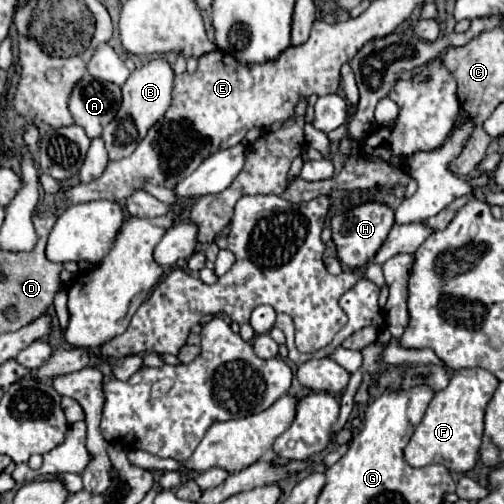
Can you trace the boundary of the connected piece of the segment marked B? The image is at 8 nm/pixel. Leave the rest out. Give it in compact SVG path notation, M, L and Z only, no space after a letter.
M155 58L149 64L135 68L135 72L131 72L127 84L123 84L123 88L121 88L123 104L121 104L115 120L111 120L111 124L107 124L101 134L105 148L109 152L109 160L121 160L121 158L131 156L135 152L135 148L141 144L141 140L147 134L147 130L151 128L151 124L155 124L163 116L163 112L171 104L173 76L175 74L173 74L169 62L163 58Z

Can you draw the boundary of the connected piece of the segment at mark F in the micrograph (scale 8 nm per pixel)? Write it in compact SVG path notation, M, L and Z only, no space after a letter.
M485 368L455 370L449 386L433 396L423 420L415 428L405 448L407 464L413 468L421 468L439 462L451 472L469 472L477 462L477 452L483 436L485 408L491 402L491 396L495 394L497 386L499 380L491 376L491 372L487 372Z

